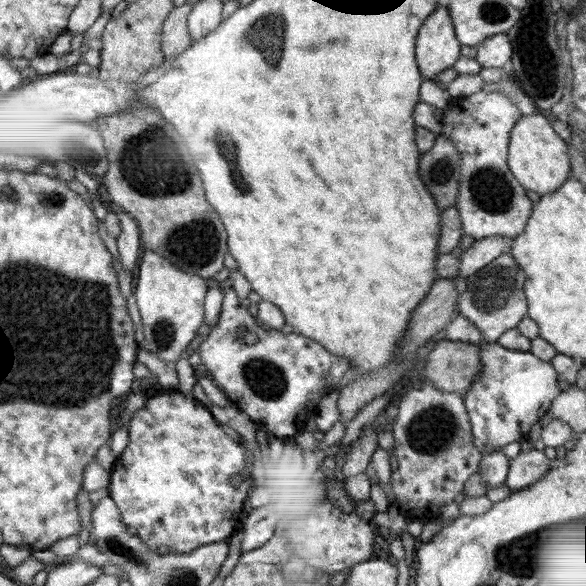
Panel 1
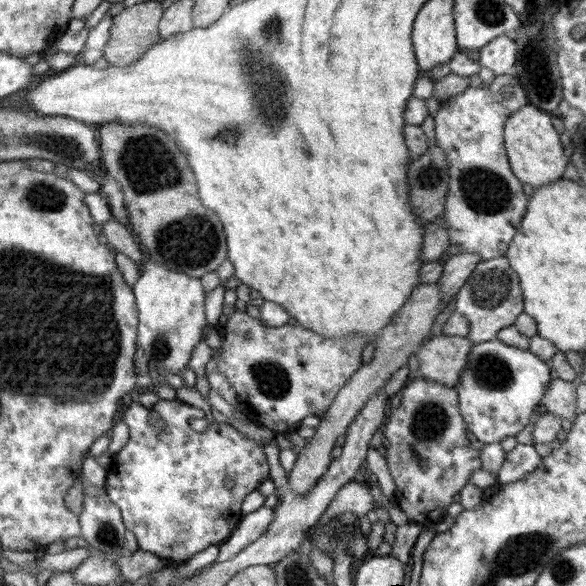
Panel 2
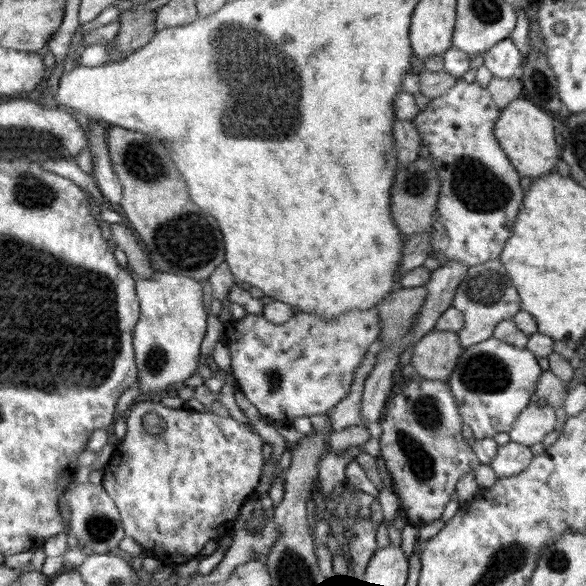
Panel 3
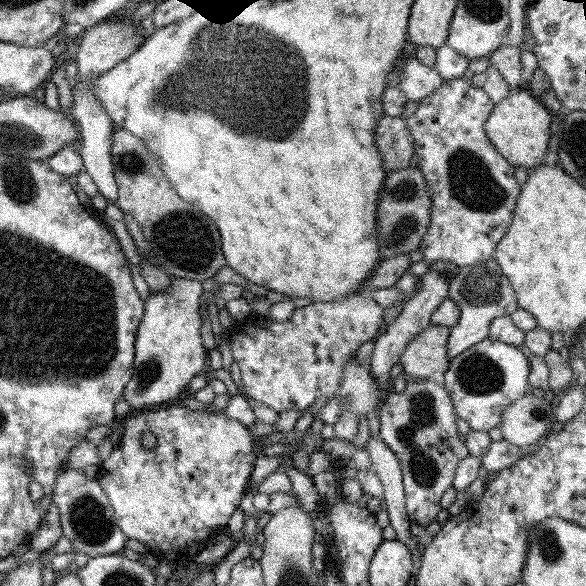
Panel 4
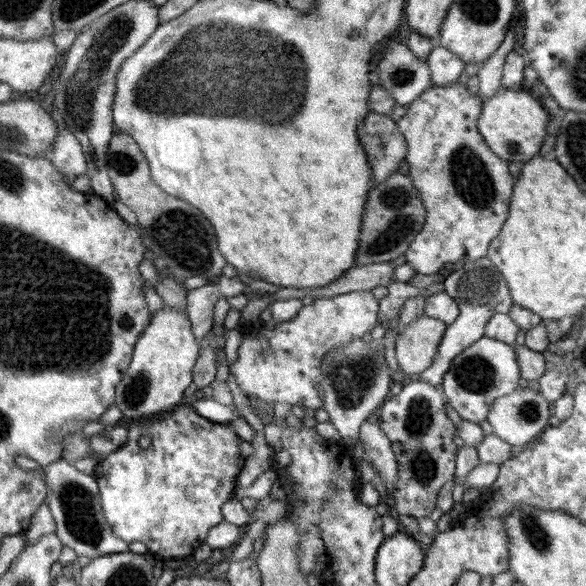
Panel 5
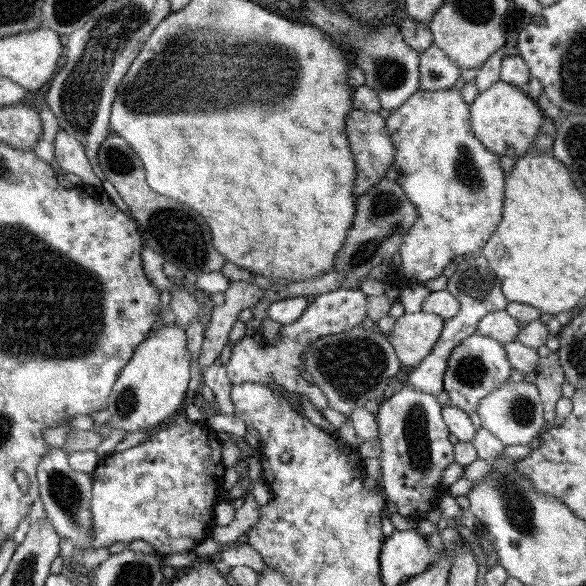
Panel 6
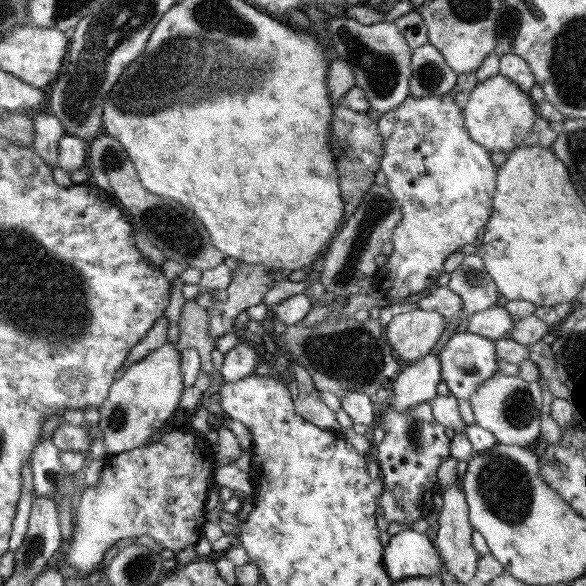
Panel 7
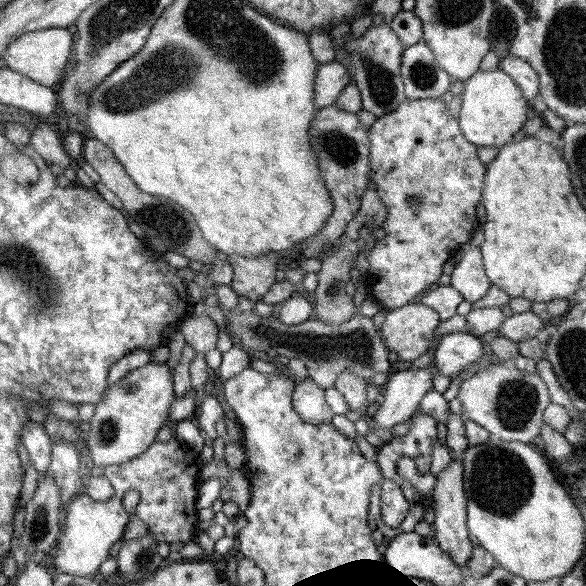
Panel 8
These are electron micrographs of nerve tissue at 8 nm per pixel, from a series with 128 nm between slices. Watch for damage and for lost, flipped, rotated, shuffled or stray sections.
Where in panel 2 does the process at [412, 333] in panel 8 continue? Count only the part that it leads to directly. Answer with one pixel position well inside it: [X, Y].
[441, 359]

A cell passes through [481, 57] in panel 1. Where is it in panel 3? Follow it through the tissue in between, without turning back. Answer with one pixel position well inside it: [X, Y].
[503, 60]

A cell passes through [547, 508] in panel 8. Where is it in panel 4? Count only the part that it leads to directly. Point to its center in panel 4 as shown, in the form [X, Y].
[568, 568]

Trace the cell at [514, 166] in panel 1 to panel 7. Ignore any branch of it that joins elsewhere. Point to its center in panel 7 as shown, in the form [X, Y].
[499, 115]

